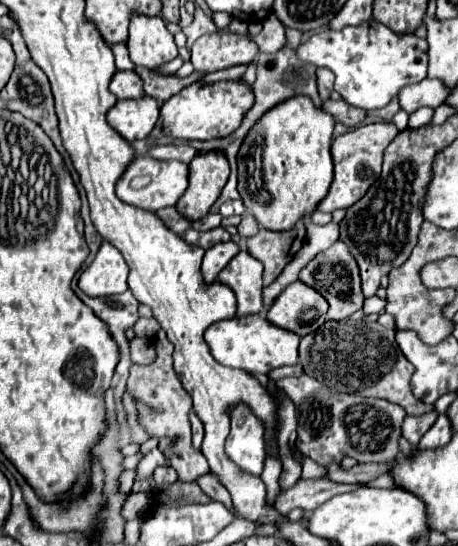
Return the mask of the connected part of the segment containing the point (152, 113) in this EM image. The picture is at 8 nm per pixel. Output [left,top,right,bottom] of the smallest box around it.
[107,97,159,139]

